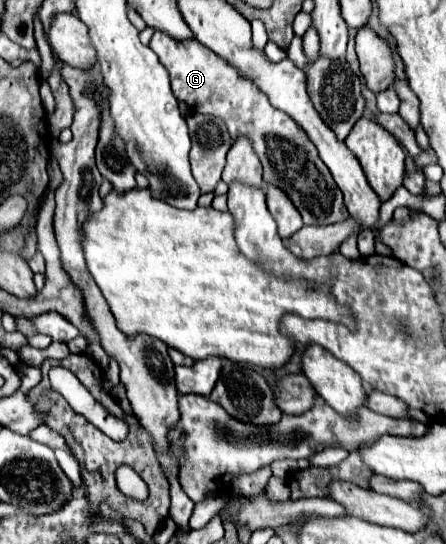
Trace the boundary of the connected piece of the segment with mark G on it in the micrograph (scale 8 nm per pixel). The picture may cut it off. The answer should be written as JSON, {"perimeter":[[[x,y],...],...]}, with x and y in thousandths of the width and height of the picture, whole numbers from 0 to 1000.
{"perimeter":[[[348,57],[334,86],[379,131],[383,164],[401,186],[415,186],[433,208],[500,219],[518,259],[554,252],[567,263],[567,274],[590,303],[590,329],[617,344],[630,344],[648,358],[679,399],[679,414],[742,414],[783,399],[769,377],[769,358],[738,311],[715,292],[702,259],[643,208],[603,189],[603,178],[576,160],[576,153],[563,153],[563,145],[536,138],[513,112],[478,101],[478,94],[437,72],[397,79],[379,64]]]}

